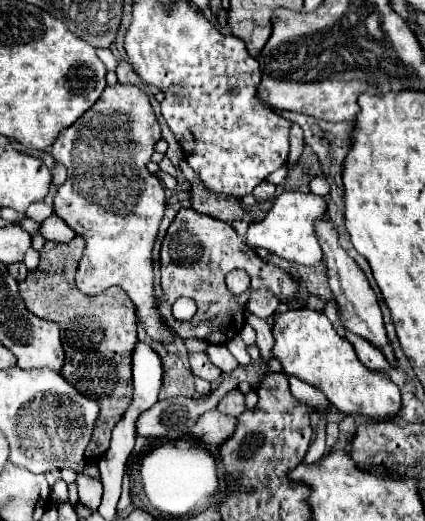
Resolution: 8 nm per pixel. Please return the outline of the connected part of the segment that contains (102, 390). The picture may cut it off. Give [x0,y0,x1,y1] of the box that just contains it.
[18,238,136,424]

